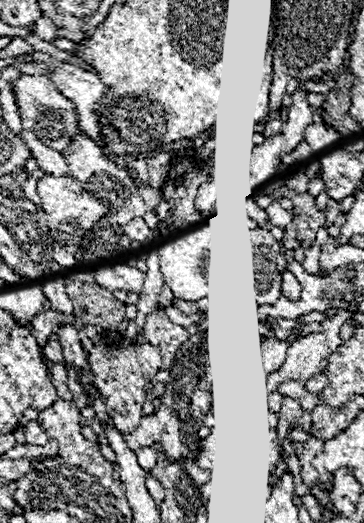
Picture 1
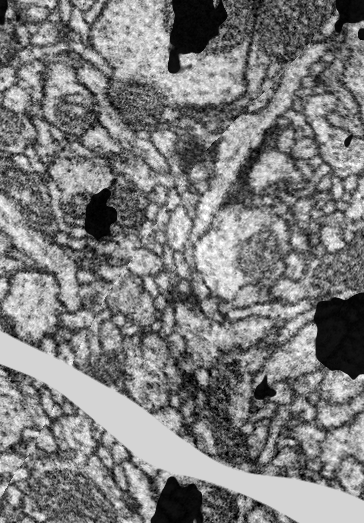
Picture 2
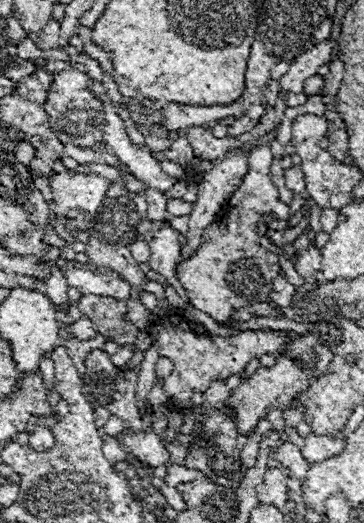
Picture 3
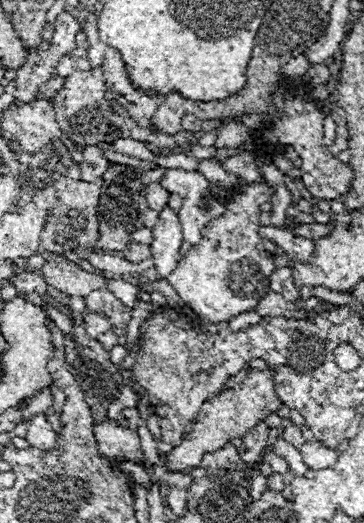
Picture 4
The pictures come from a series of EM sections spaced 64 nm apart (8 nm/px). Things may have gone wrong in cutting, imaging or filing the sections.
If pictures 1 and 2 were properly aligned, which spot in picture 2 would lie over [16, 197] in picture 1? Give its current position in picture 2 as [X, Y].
[27, 179]

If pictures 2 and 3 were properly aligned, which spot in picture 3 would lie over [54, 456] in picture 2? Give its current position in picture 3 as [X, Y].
[51, 459]

